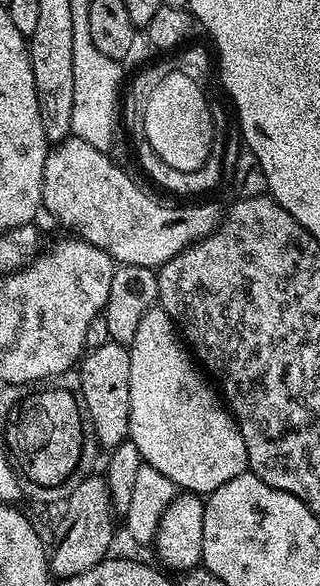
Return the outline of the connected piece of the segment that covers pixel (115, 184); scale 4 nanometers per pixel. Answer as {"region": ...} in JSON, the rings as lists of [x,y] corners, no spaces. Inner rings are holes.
{"region":[[[73,136],[66,138],[60,143],[57,143],[47,153],[46,163],[44,164],[44,184],[42,185],[42,205],[45,213],[50,213],[52,217],[59,218],[64,225],[67,226],[67,231],[73,232],[77,237],[85,240],[85,242],[92,243],[96,248],[100,248],[105,254],[109,254],[114,259],[115,263],[125,264],[127,266],[149,266],[151,268],[157,268],[163,266],[168,260],[172,260],[172,256],[176,256],[184,250],[186,246],[191,246],[192,243],[198,242],[201,238],[207,238],[213,230],[218,229],[219,219],[215,218],[190,218],[187,222],[182,222],[182,214],[178,210],[173,210],[172,207],[162,207],[160,203],[154,198],[149,198],[116,163],[110,159],[111,155],[104,150],[97,150],[92,148],[92,144],[88,144],[84,140],[75,138]]]}

